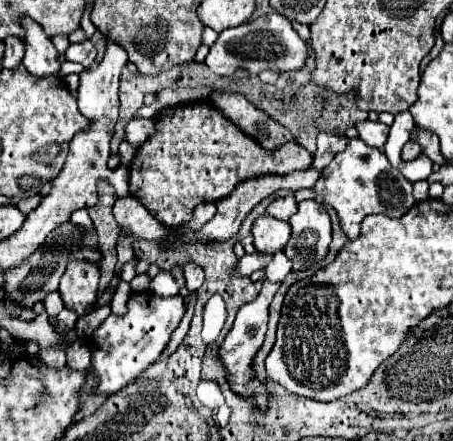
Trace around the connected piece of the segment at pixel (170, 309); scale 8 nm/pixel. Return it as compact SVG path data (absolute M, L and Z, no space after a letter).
M132 292L126 302L126 314L110 314L98 330L86 338L90 350L90 368L86 368L86 380L98 380L96 394L116 394L128 384L136 382L142 372L154 364L166 350L172 332L184 316L184 298L180 294L160 298L152 292Z

